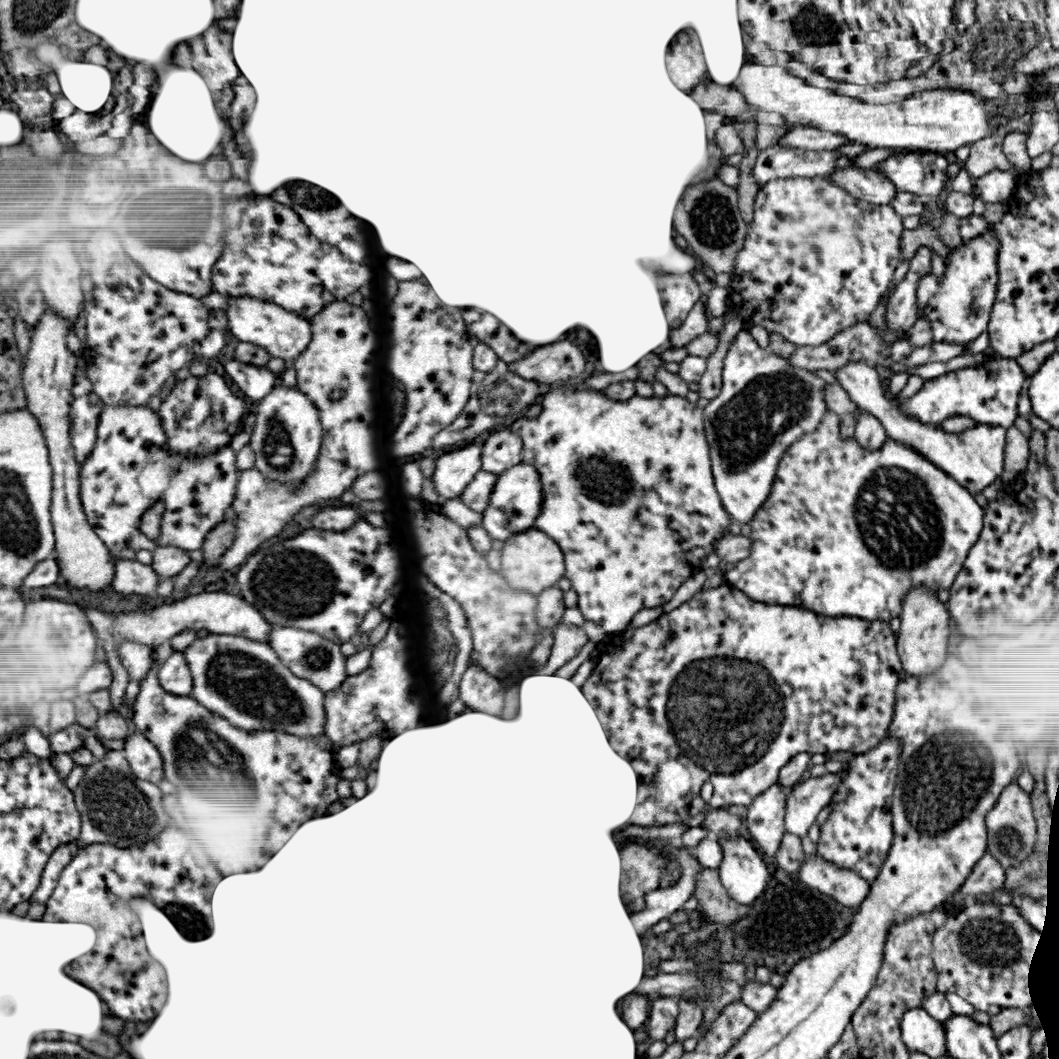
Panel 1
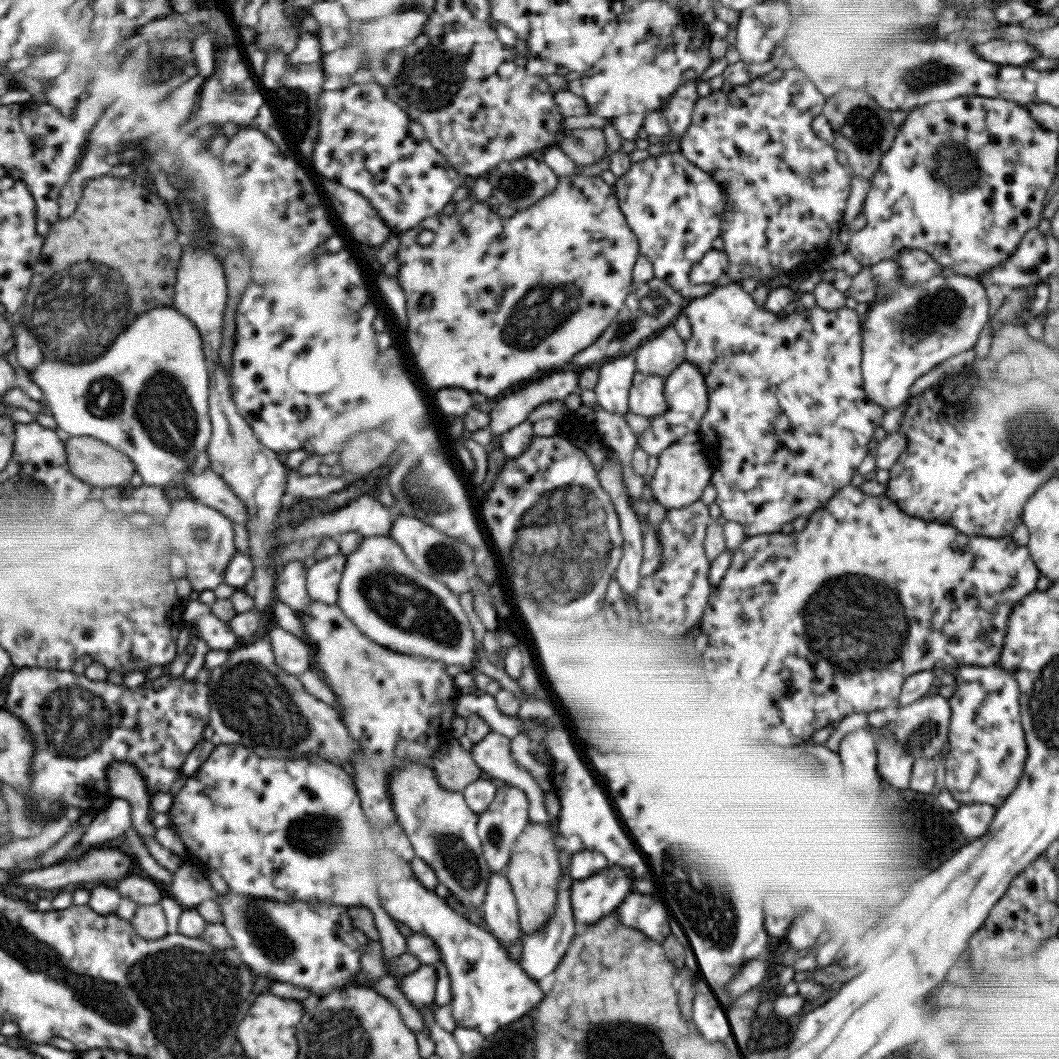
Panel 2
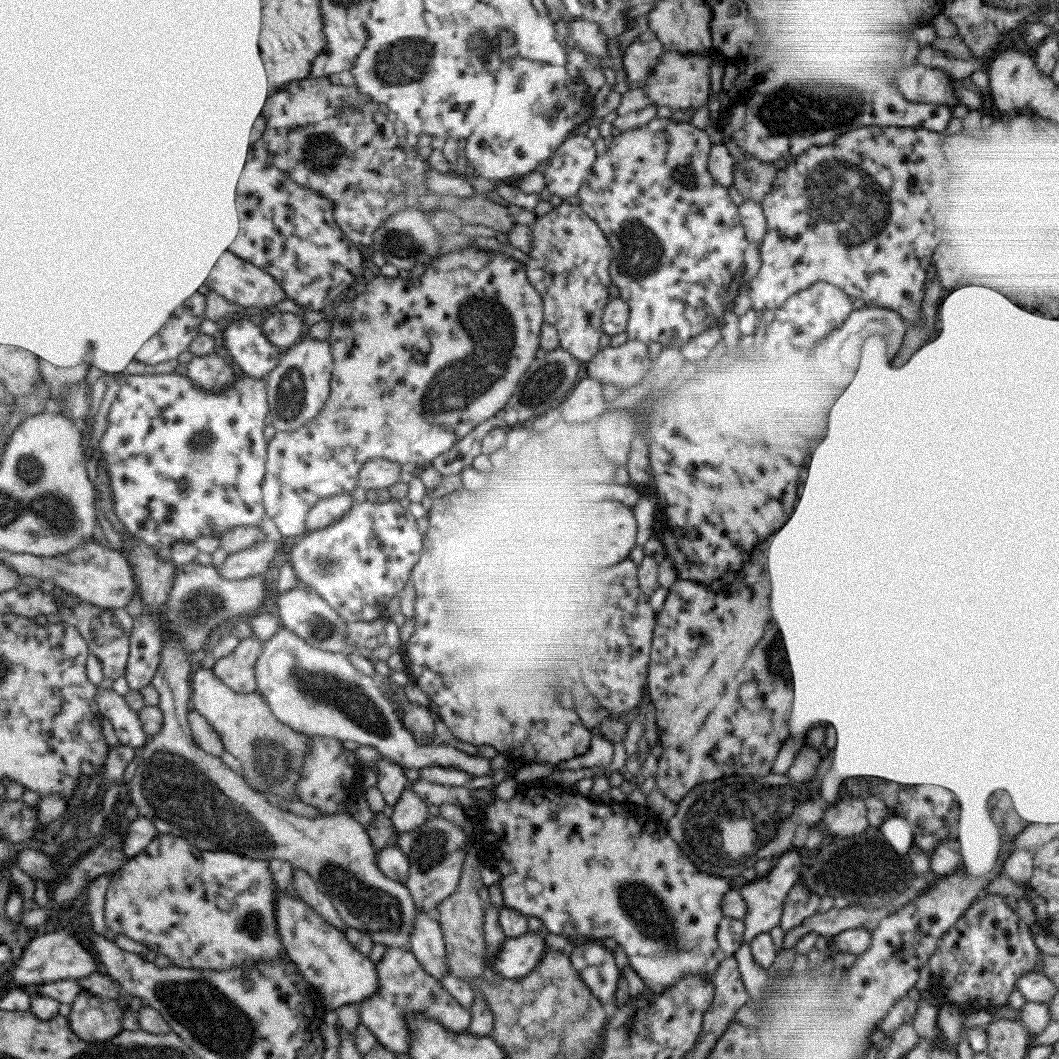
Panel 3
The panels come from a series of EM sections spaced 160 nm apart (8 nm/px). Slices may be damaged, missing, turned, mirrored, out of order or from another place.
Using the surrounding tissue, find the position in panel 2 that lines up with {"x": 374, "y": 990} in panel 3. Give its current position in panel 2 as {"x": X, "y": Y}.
{"x": 434, "y": 917}

